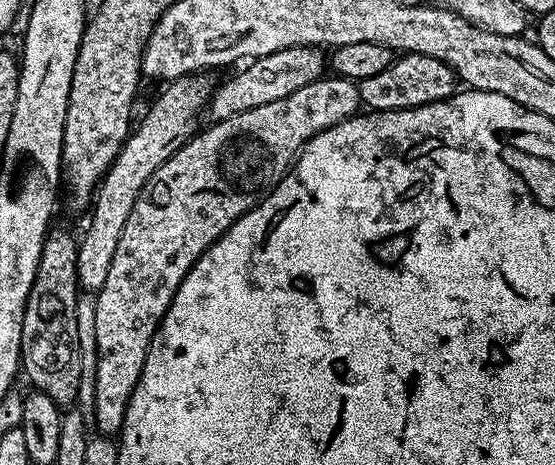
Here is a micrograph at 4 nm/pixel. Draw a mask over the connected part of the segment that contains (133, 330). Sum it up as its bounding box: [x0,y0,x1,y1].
[93,76,360,436]

